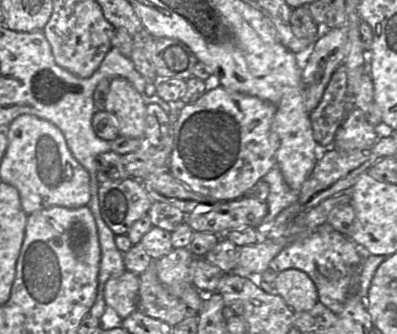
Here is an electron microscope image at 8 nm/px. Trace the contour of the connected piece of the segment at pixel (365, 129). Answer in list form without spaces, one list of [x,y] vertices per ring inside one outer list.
[[[353,108],[339,126],[333,145],[343,151],[361,150],[372,146],[377,139],[375,127],[366,120],[360,109]]]

